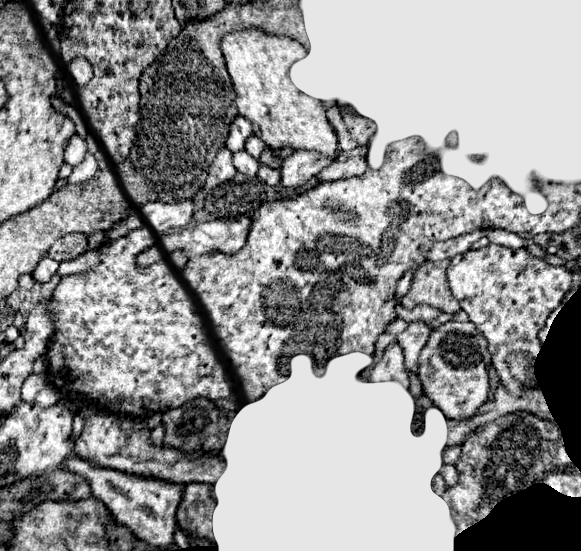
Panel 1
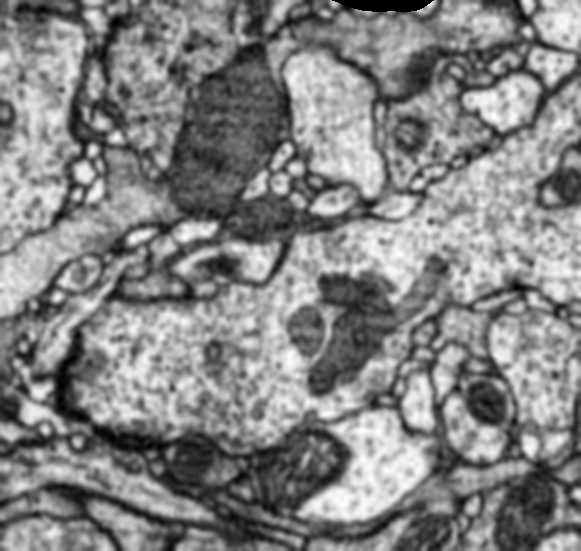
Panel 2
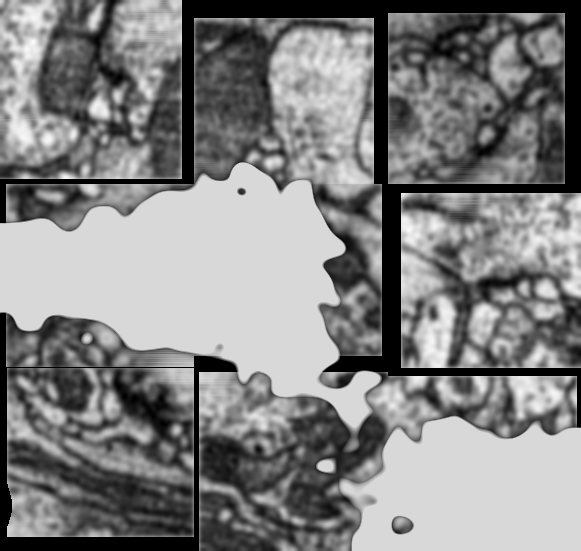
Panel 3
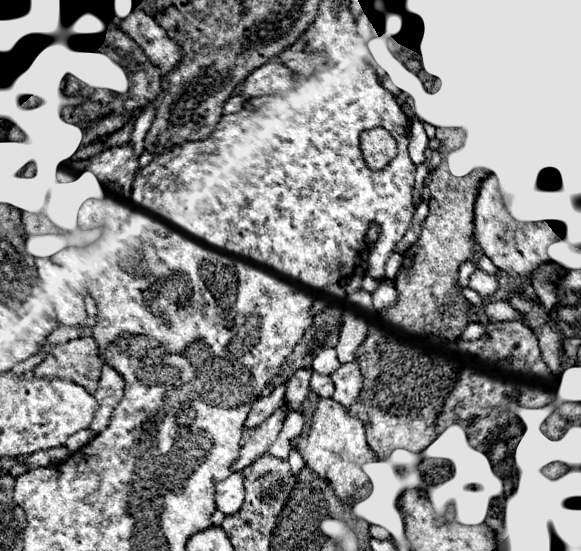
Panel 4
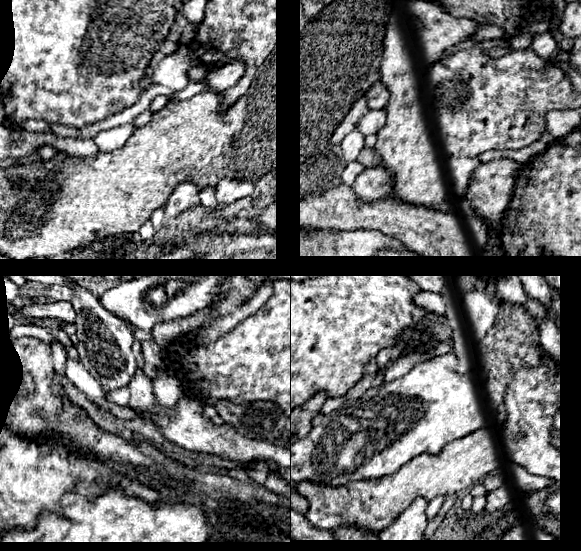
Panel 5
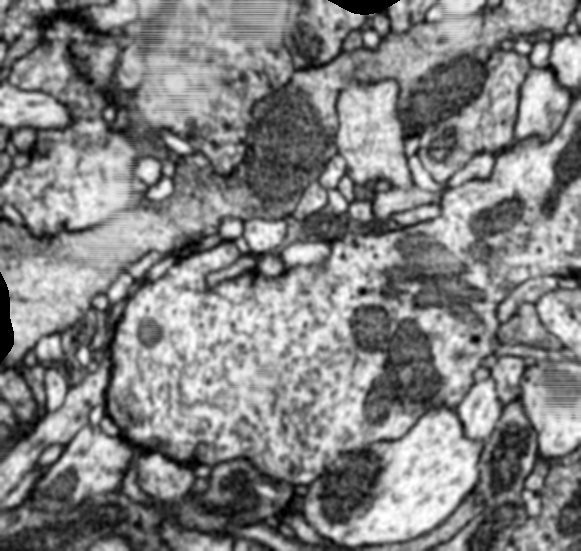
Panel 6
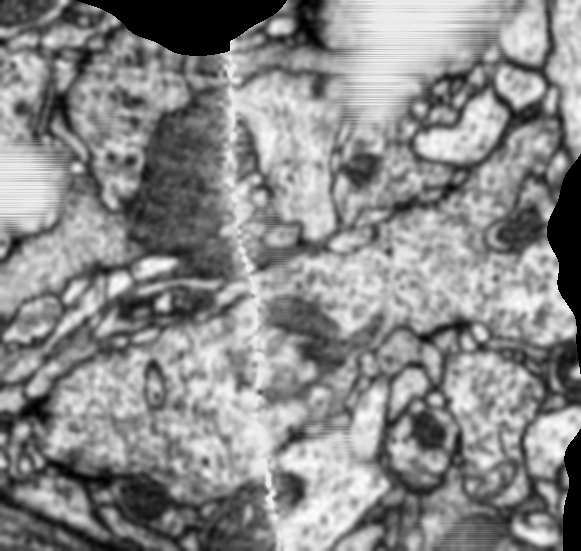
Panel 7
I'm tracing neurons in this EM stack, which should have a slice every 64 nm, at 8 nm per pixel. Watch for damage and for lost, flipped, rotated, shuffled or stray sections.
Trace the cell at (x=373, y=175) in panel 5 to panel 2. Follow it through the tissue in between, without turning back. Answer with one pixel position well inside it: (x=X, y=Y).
(x=335, y=201)

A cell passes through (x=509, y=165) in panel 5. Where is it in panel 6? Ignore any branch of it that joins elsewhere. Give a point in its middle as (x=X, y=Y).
(x=425, y=214)

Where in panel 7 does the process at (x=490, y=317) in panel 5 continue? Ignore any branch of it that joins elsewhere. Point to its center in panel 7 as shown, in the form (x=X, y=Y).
(x=413, y=384)

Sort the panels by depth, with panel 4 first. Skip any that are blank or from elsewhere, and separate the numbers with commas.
4, 6, 1, 2, 7, 3, 5

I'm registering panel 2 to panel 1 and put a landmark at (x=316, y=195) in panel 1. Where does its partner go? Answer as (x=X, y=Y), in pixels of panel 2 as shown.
(x=351, y=228)

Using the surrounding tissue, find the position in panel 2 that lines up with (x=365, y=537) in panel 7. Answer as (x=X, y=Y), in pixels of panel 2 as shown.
(x=429, y=501)

